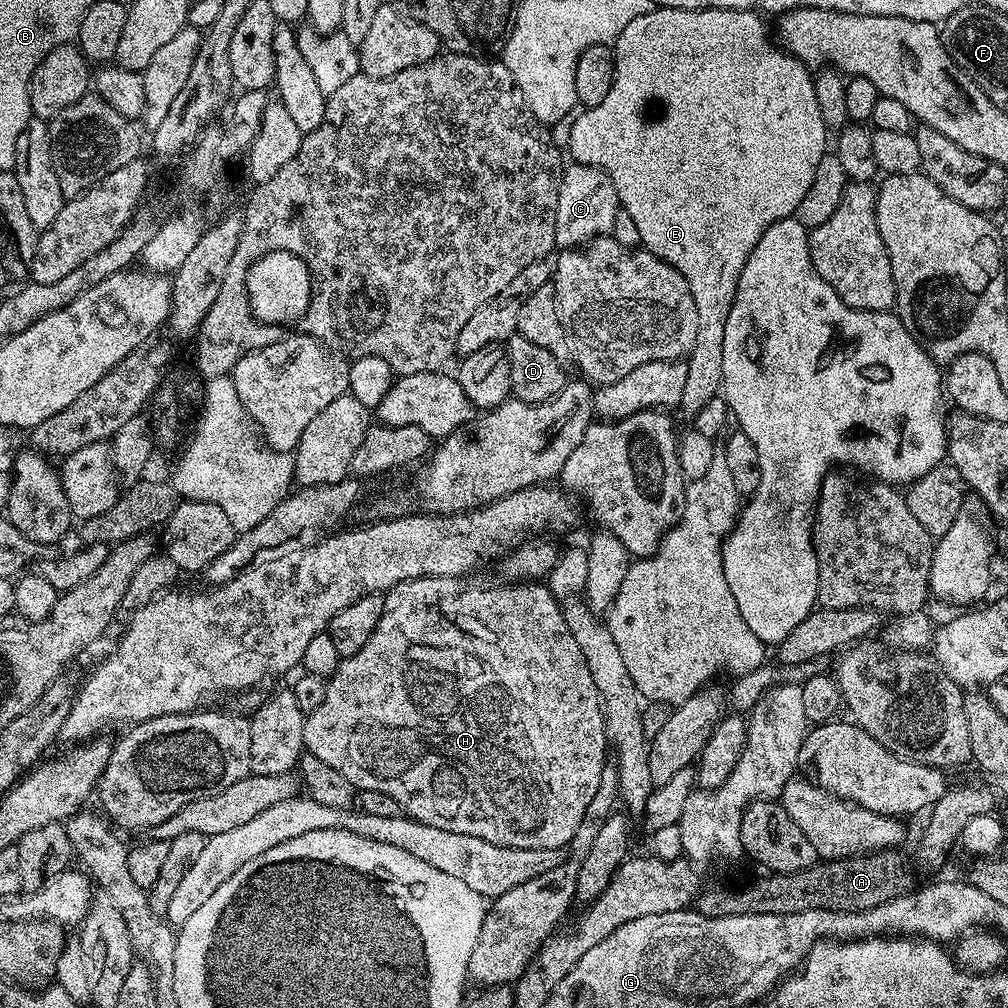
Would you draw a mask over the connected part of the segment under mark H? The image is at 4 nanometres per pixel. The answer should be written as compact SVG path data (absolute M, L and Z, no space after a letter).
M427 576L417 580L398 582L389 592L383 593L384 605L382 606L382 618L378 618L378 626L374 628L374 634L370 634L370 642L358 650L358 654L345 656L340 660L337 670L328 680L326 686L326 698L322 698L318 710L307 713L304 718L304 748L313 757L321 759L327 766L338 770L343 777L348 778L356 790L382 791L390 794L401 809L413 820L424 823L426 826L434 826L439 830L453 831L454 834L474 835L475 838L485 839L486 842L500 844L502 847L562 847L571 845L575 838L588 807L596 800L600 792L600 775L604 772L604 748L606 752L606 737L604 734L604 707L600 704L598 686L594 686L594 678L590 678L590 670L586 667L586 658L582 658L582 650L578 650L578 642L574 642L574 634L566 630L566 618L561 601L556 600L550 594L547 583L544 582L503 582L504 584L476 584L473 588L464 588L465 581L455 576Z

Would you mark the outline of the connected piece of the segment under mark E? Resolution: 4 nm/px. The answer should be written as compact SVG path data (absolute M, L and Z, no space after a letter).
M653 7L651 12L634 18L634 22L630 22L630 26L626 26L626 30L622 30L622 34L614 41L616 73L610 94L606 94L606 99L599 106L583 109L571 121L573 124L568 132L568 148L566 144L567 155L572 155L571 159L575 163L604 169L604 173L614 182L621 209L630 214L638 226L641 245L653 252L659 260L674 266L674 270L686 278L686 286L690 286L690 294L694 298L694 310L698 310L695 351L704 356L715 357L720 351L722 338L726 334L726 318L730 318L730 306L734 302L738 278L742 274L742 266L746 266L746 258L750 258L754 246L758 246L758 238L762 238L762 234L766 234L774 222L785 220L795 213L798 202L802 202L806 190L810 190L810 182L814 182L814 169L826 154L824 143L830 140L830 133L824 127L822 114L818 111L818 98L814 98L813 73L773 41L772 45L768 41L769 25L767 28L756 16L759 15L752 10L739 12L729 8L700 8L695 12L681 8Z

